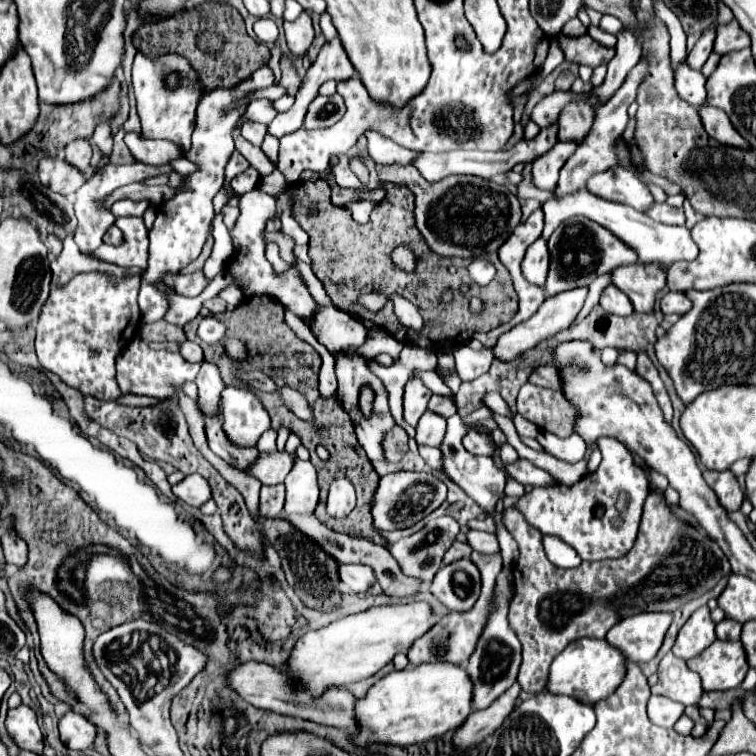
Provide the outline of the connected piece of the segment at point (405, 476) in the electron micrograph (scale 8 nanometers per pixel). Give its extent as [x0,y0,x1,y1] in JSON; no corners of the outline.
[372,471,446,531]

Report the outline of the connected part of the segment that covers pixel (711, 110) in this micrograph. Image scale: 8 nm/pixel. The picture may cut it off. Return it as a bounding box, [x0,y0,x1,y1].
[696,103,748,147]

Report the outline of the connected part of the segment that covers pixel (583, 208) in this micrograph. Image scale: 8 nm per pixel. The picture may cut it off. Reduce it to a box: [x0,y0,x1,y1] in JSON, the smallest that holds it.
[542,189,698,265]

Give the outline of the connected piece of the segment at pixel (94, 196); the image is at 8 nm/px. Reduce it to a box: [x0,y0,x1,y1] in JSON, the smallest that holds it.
[74,163,172,255]

